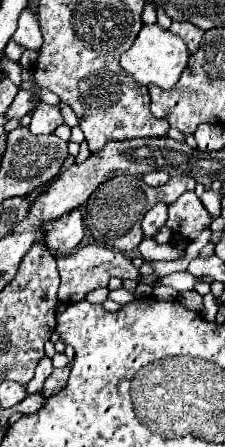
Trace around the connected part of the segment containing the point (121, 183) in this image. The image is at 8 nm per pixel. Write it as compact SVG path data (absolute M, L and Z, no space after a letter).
M116 176L112 180L100 184L100 188L96 188L96 192L92 192L92 196L88 198L86 218L84 218L86 226L96 240L106 242L108 246L114 246L122 252L132 252L144 238L142 228L140 228L140 220L144 218L144 212L148 212L148 208L152 208L152 204L156 204L156 202L172 204L182 192L194 190L194 186L196 186L196 182L190 176L170 178L160 188L152 188L152 186L144 184L140 180L140 176Z

